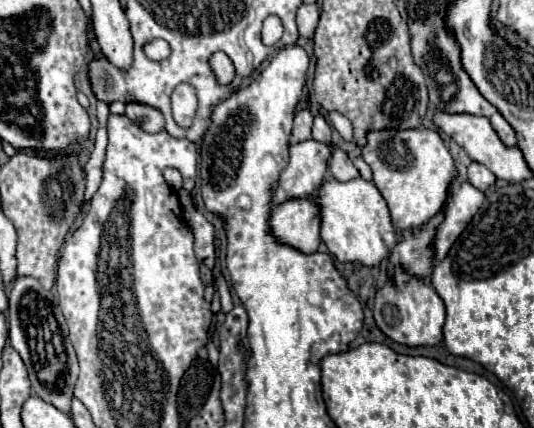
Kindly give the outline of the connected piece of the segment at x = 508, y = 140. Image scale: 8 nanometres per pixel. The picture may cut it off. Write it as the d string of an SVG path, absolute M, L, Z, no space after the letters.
M495 113L489 121L491 121L491 127L495 129L495 133L499 135L501 143L503 143L505 147L515 147L515 143L517 143L515 131L513 131L513 127L503 119L503 115L501 115L501 113Z

